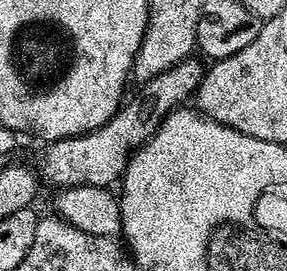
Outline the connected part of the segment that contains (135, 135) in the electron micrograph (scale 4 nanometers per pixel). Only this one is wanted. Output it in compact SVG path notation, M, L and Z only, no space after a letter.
M192 54L177 62L177 66L157 74L152 80L142 81L140 88L143 89L132 100L130 97L115 116L97 130L50 141L44 147L47 149L43 152L42 179L46 183L48 180L55 184L56 189L73 186L111 188L114 180L116 183L127 169L127 161L131 159L132 152L137 151L159 129L161 122L174 108L186 105L198 92L205 71L202 62L204 63L198 55Z

